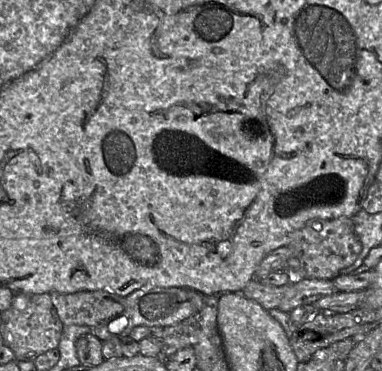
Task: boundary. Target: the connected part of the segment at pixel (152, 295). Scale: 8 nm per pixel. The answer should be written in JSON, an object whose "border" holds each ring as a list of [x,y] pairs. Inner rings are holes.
{"border":[[[145,287],[125,297],[124,311],[116,318],[91,327],[91,333],[102,342],[110,338],[128,336],[137,326],[168,327],[187,319],[195,312],[192,291],[181,287]]]}

